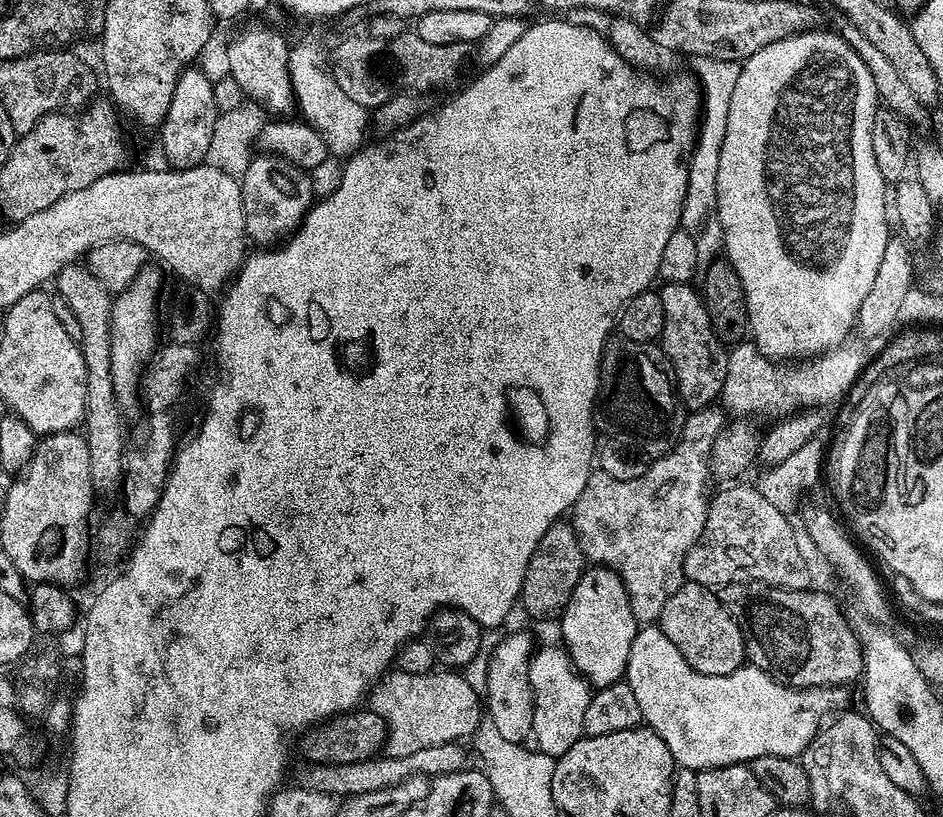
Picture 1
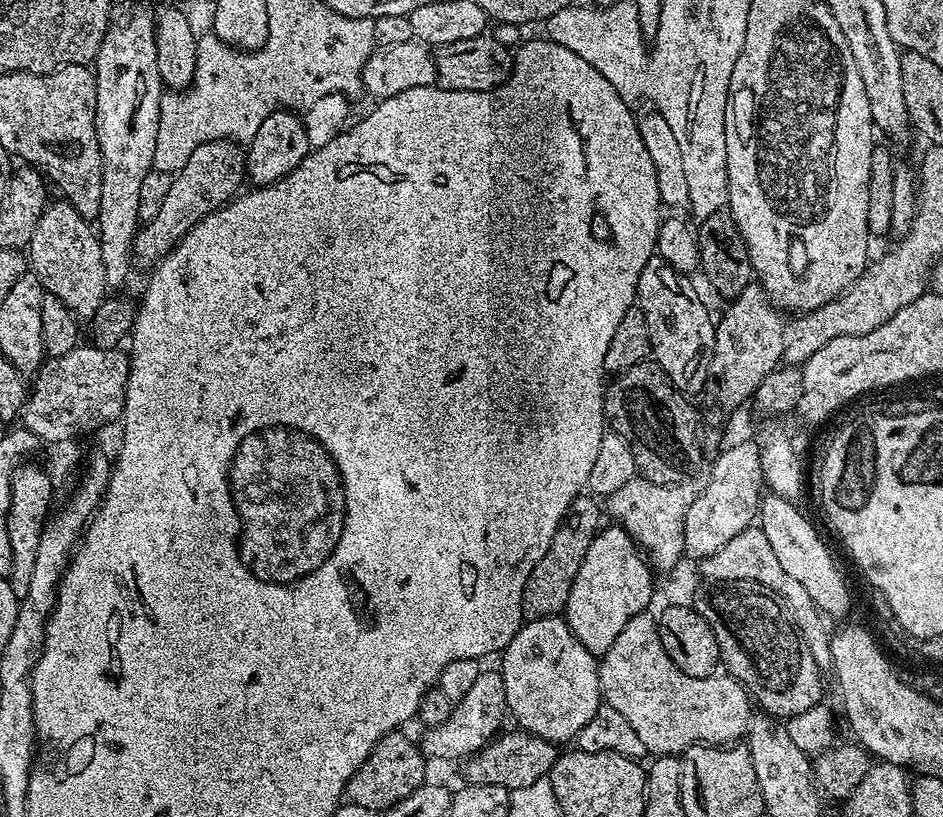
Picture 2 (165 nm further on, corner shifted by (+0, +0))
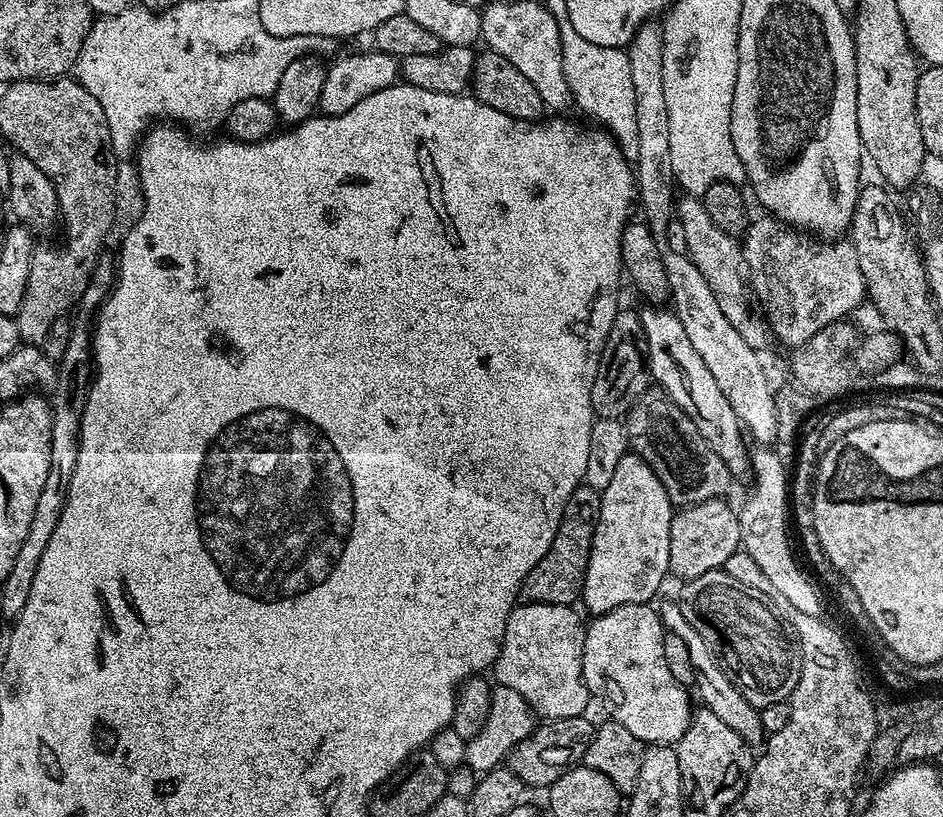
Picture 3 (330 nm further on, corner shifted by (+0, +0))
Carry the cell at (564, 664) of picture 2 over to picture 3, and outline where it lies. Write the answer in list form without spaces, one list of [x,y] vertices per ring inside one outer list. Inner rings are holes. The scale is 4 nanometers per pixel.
[[[520,602],[506,622],[506,634],[494,665],[495,683],[522,694],[533,713],[544,722],[588,712],[590,693],[582,674],[586,624],[580,621],[581,613],[576,610],[566,604]]]

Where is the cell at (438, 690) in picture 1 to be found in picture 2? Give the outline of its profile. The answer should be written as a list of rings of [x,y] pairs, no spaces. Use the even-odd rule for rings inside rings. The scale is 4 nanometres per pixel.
[[[488,670],[481,671],[480,676],[475,680],[474,686],[470,686],[470,691],[466,693],[466,698],[455,701],[452,705],[452,713],[450,718],[446,718],[446,722],[442,722],[438,726],[427,729],[423,734],[424,737],[419,737],[418,743],[420,751],[424,753],[429,761],[432,760],[459,760],[476,755],[480,749],[486,747],[490,741],[501,731],[500,723],[503,722],[504,716],[509,715],[508,703],[506,702],[506,686],[502,686],[502,678],[499,671]]]

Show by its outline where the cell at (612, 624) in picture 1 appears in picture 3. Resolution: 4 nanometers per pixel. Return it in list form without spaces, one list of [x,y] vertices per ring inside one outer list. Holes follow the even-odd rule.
[[[629,454],[618,462],[610,486],[600,492],[600,513],[594,530],[590,562],[586,566],[580,600],[593,617],[618,610],[618,606],[655,601],[664,579],[669,579],[670,522],[674,505],[662,482],[641,456]]]

